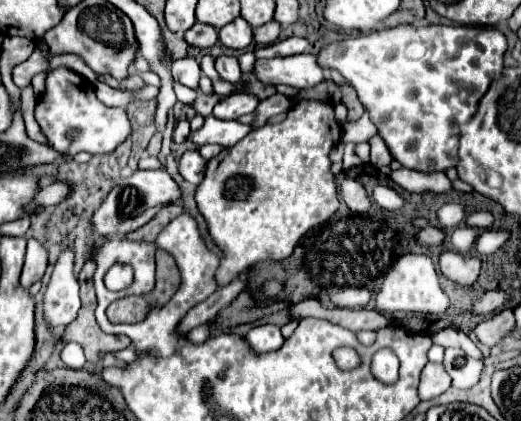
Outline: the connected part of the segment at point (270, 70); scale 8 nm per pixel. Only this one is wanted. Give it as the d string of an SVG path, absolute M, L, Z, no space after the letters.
M314 54L258 60L254 74L266 86L288 84L298 90L312 88L324 80L324 70L318 66L318 58Z

